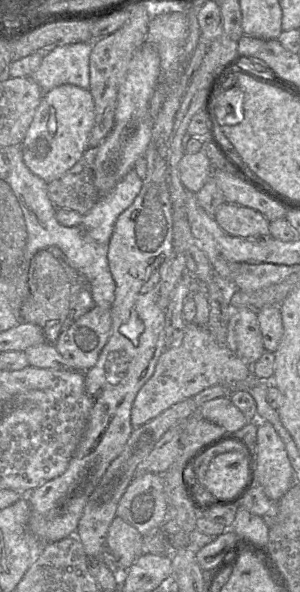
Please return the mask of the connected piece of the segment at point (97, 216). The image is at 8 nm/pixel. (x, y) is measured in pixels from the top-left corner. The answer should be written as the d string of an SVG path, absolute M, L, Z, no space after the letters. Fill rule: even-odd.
M131 169L125 177L108 193L101 195L94 207L83 216L81 226L96 242L109 244L118 216L132 205L141 191L143 180Z

